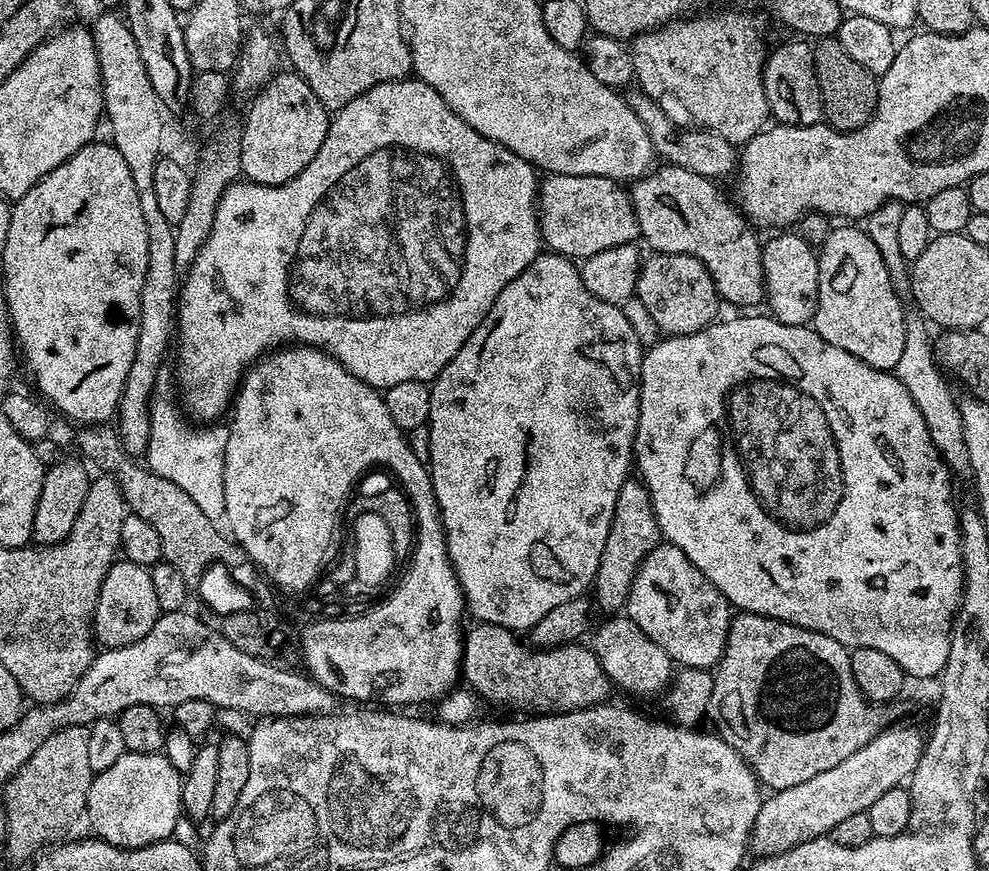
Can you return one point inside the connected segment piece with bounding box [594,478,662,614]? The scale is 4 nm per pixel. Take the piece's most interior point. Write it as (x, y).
(634, 532)

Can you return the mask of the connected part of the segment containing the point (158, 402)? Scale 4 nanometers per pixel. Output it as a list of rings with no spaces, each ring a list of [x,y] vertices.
[[[164,378],[157,379],[155,396],[150,407],[152,410],[152,421],[150,422],[150,434],[148,435],[148,450],[146,453],[146,459],[148,459],[148,461],[146,461],[146,467],[154,474],[160,475],[162,478],[169,479],[170,482],[174,482],[174,484],[177,485],[179,489],[186,491],[187,494],[190,494],[194,500],[195,505],[197,505],[199,509],[202,510],[203,514],[206,514],[206,517],[215,522],[223,521],[225,519],[224,507],[226,506],[226,490],[224,489],[224,455],[226,454],[226,442],[228,441],[227,427],[225,427],[223,423],[216,422],[211,426],[194,426],[198,428],[191,428],[191,426],[188,425],[186,421],[184,421],[184,418],[186,419],[185,413],[181,411],[181,409],[178,407],[177,401],[174,399],[173,385],[171,388],[171,386],[168,385],[166,381],[164,381]]]

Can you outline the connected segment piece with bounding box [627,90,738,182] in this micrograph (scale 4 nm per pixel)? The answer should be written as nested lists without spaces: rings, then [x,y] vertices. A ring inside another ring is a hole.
[[[633,91],[633,96],[627,97],[628,105],[638,116],[638,122],[646,126],[646,134],[650,134],[650,142],[654,146],[657,157],[663,158],[669,164],[682,166],[682,170],[694,170],[694,174],[702,174],[708,180],[723,181],[723,176],[731,177],[738,168],[737,145],[726,142],[718,134],[691,126],[685,132],[676,133],[676,124],[664,113],[665,105],[645,96],[643,92]]]

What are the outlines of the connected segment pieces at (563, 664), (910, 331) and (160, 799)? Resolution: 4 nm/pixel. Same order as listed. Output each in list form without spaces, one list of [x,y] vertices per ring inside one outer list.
[[[479,622],[471,625],[472,629],[464,632],[464,658],[462,661],[462,680],[481,701],[489,700],[492,704],[497,704],[500,708],[513,708],[516,714],[545,714],[545,713],[562,713],[570,711],[578,711],[581,708],[591,708],[593,705],[601,705],[609,699],[608,688],[610,689],[610,681],[608,675],[602,670],[602,666],[598,662],[595,651],[591,647],[583,648],[583,643],[564,644],[561,648],[537,648],[531,643],[523,644],[521,637],[517,633],[512,632],[509,628],[503,628],[497,624],[482,624]]]
[[[915,303],[904,304],[904,329],[906,330],[906,343],[902,346],[902,355],[898,358],[898,366],[894,370],[894,375],[910,390],[910,398],[914,398],[914,406],[922,410],[922,422],[926,422],[926,430],[930,430],[930,438],[938,450],[938,454],[944,459],[948,466],[948,471],[953,477],[966,478],[972,476],[970,466],[970,454],[964,441],[964,423],[957,397],[944,396],[940,391],[944,384],[936,375],[941,375],[942,369],[936,359],[933,341],[928,340],[928,328],[923,316],[920,315]]]
[[[126,751],[122,754],[122,758],[118,758],[118,762],[114,762],[114,766],[110,766],[110,770],[102,770],[95,773],[90,786],[88,796],[88,805],[86,811],[86,820],[92,823],[92,828],[99,839],[104,840],[107,844],[113,844],[119,848],[141,848],[142,846],[150,846],[157,844],[163,840],[171,840],[177,835],[176,823],[182,820],[182,809],[180,803],[182,802],[182,774],[174,767],[166,757],[160,752],[151,752],[150,754],[138,754],[137,752]]]

